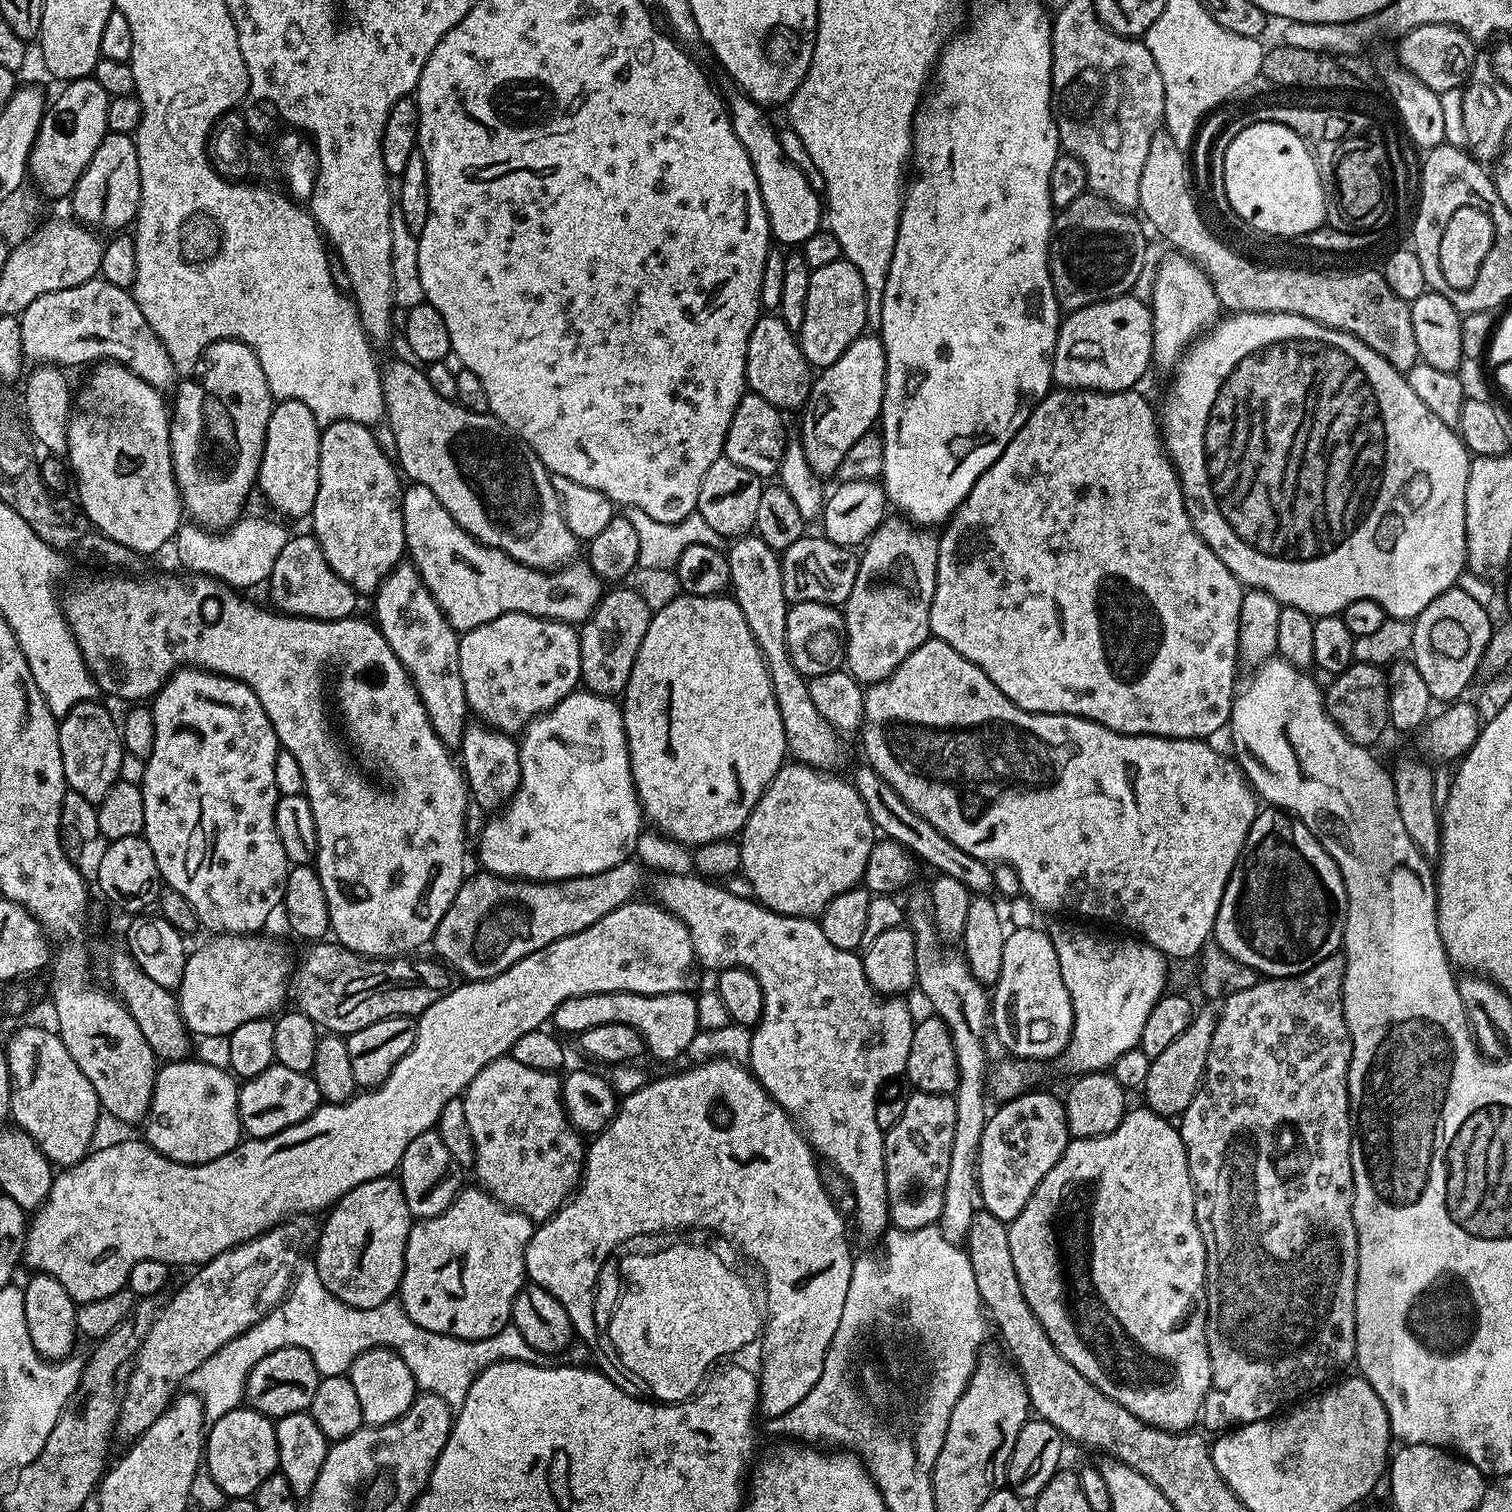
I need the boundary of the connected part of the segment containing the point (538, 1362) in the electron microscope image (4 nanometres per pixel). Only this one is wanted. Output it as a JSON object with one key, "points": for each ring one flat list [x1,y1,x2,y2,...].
{"points":[[304,1262,299,1265,291,1288,288,1289,287,1296,280,1301,278,1307,263,1316,253,1328,247,1328,241,1336,235,1336,225,1348,218,1350,206,1362,202,1362,202,1366,198,1366,198,1370,194,1370,188,1375,187,1391,194,1392,200,1397,200,1401,204,1404,205,1421,217,1420,222,1418,222,1414,241,1407,244,1400,244,1383,248,1381,250,1370,254,1370,254,1366,258,1366,258,1362,262,1362,262,1358,266,1358,266,1354,274,1354,274,1350,283,1348,306,1350,310,1354,310,1358,314,1358,314,1366,318,1366,321,1377,345,1375,348,1367,354,1362,354,1358,358,1358,358,1354,362,1354,366,1350,392,1348,402,1358,402,1362,406,1362,406,1366,410,1366,410,1374,414,1374,417,1389,421,1393,429,1392,442,1398,442,1402,446,1402,453,1410,459,1410,462,1402,466,1402,466,1394,478,1378,478,1374,482,1370,494,1366,499,1360,530,1362,534,1366,546,1366,547,1368,553,1367,554,1364,553,1357,546,1355,545,1352,534,1350,534,1346,530,1346,530,1342,526,1342,526,1338,522,1338,522,1334,514,1326,498,1330,498,1334,494,1334,490,1338,459,1340,453,1336,443,1336,418,1326,418,1322,414,1322,408,1317,406,1310,396,1298,382,1302,373,1308,355,1308,344,1304,338,1298,334,1298,334,1294,330,1294,330,1290,326,1290,326,1286,322,1286,322,1278,318,1278,315,1263]]}

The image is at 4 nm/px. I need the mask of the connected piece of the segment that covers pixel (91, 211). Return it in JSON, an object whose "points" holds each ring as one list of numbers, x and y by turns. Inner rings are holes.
{"points":[[109,132,94,150,94,158,86,166,82,178,74,186,70,197,71,215,79,223,93,229,112,228,124,230,136,219,140,205,140,175,138,174,138,150,132,136]]}

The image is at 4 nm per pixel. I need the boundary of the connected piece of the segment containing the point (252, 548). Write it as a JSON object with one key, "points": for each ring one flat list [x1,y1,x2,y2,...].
{"points":[[250,516,241,517,223,534,211,534,194,522,183,523,174,537,174,549,184,569,192,574,213,576,237,590,265,583,290,534,272,520]]}

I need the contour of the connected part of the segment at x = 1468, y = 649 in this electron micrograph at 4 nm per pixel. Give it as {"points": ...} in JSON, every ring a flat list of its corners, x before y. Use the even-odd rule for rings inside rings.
{"points":[[1457,586,1438,594,1422,614,1418,614,1412,624,1414,638,1410,649,1410,659,1416,665,1418,674,1426,681,1426,687,1430,690,1433,701,1451,702,1461,699,1468,688,1468,683,1480,672,1480,659,1490,642,1494,625,1488,617,1483,603,1475,600,1463,586]]}

